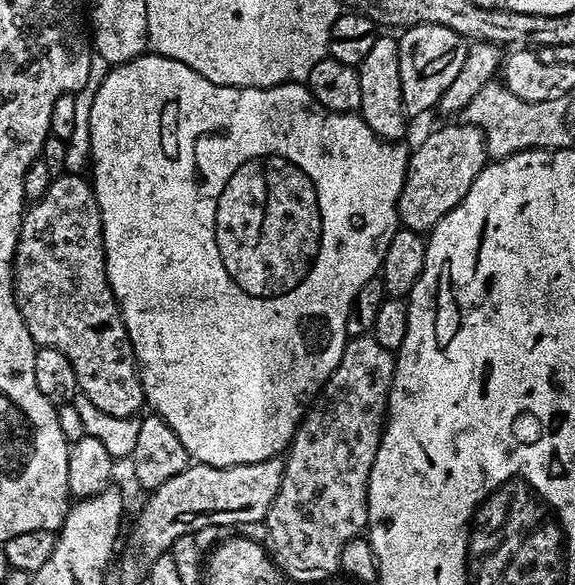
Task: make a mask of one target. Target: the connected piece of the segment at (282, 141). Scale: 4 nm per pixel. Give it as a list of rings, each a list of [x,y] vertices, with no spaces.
[[[145,52],[140,57],[113,65],[108,75],[102,80],[98,92],[94,96],[94,104],[90,108],[90,181],[92,190],[98,200],[102,232],[104,233],[104,263],[108,273],[108,283],[114,292],[116,302],[120,305],[120,315],[124,321],[126,332],[130,336],[132,351],[136,357],[136,368],[140,376],[140,387],[144,389],[144,401],[170,428],[174,428],[174,436],[182,440],[182,448],[186,448],[189,459],[195,460],[201,466],[237,466],[251,462],[264,462],[267,458],[277,457],[291,443],[296,427],[306,413],[306,400],[319,391],[328,374],[334,372],[336,360],[342,356],[346,335],[344,332],[344,312],[350,308],[350,300],[358,296],[358,288],[366,284],[366,280],[377,277],[380,265],[386,256],[386,248],[390,248],[390,240],[394,240],[398,229],[396,205],[402,192],[404,177],[408,171],[409,147],[400,146],[399,141],[385,140],[378,137],[364,123],[363,118],[355,113],[336,113],[320,105],[313,98],[307,85],[298,82],[283,82],[280,86],[263,86],[262,88],[242,88],[241,86],[219,86],[206,76],[194,72],[186,64],[178,60],[170,60],[161,54]]]

